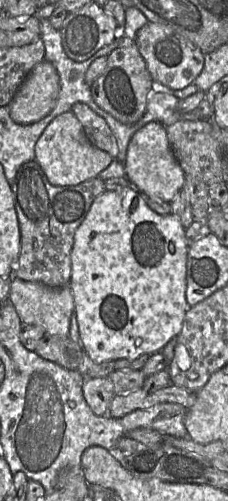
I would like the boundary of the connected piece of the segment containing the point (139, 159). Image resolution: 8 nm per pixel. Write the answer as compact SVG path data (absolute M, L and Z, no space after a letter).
M149 122L135 132L128 145L124 167L125 176L134 187L159 201L171 203L186 180L186 174L171 149L166 127L160 122Z

